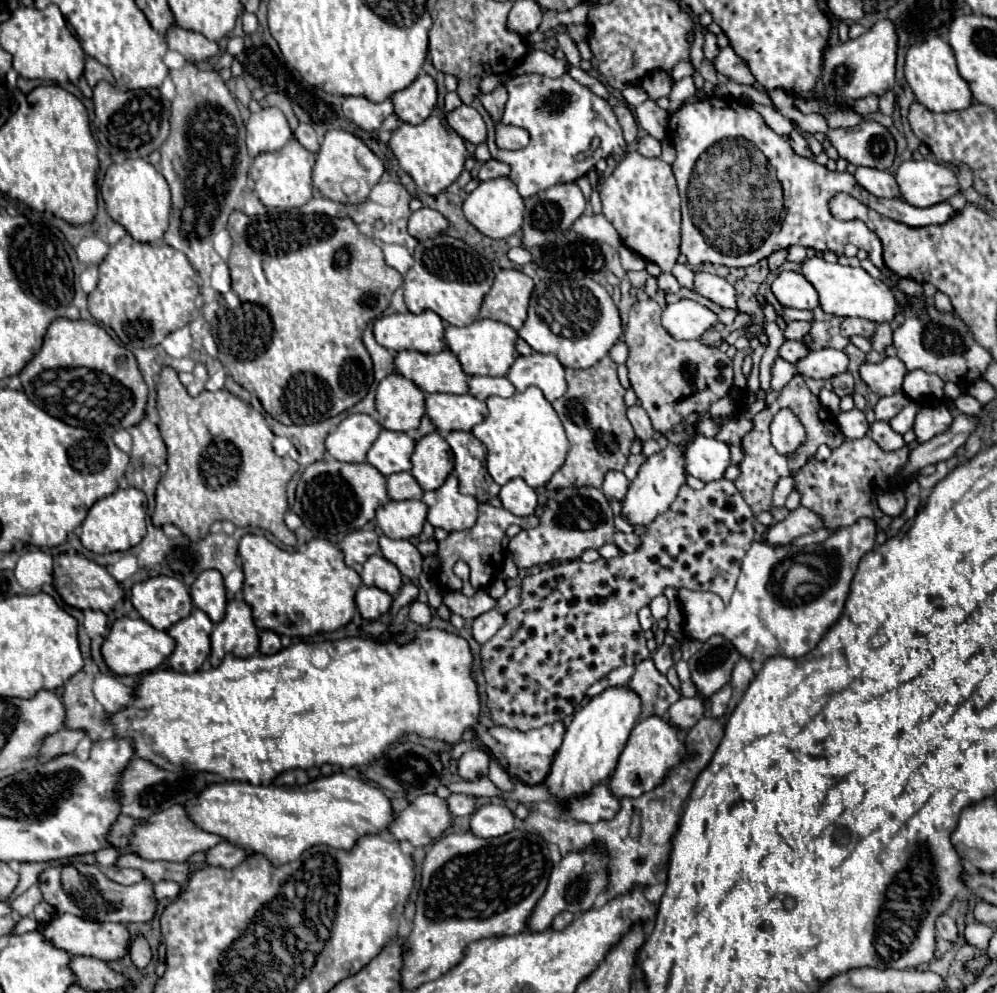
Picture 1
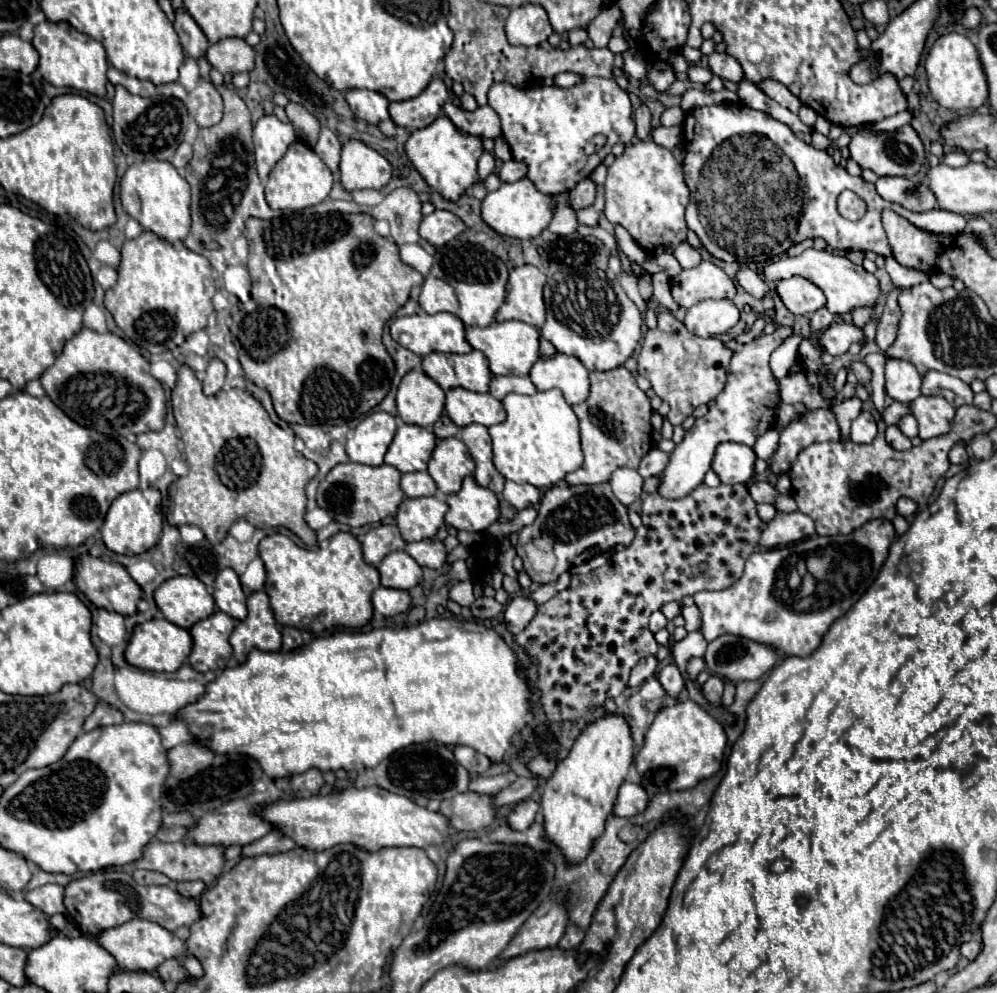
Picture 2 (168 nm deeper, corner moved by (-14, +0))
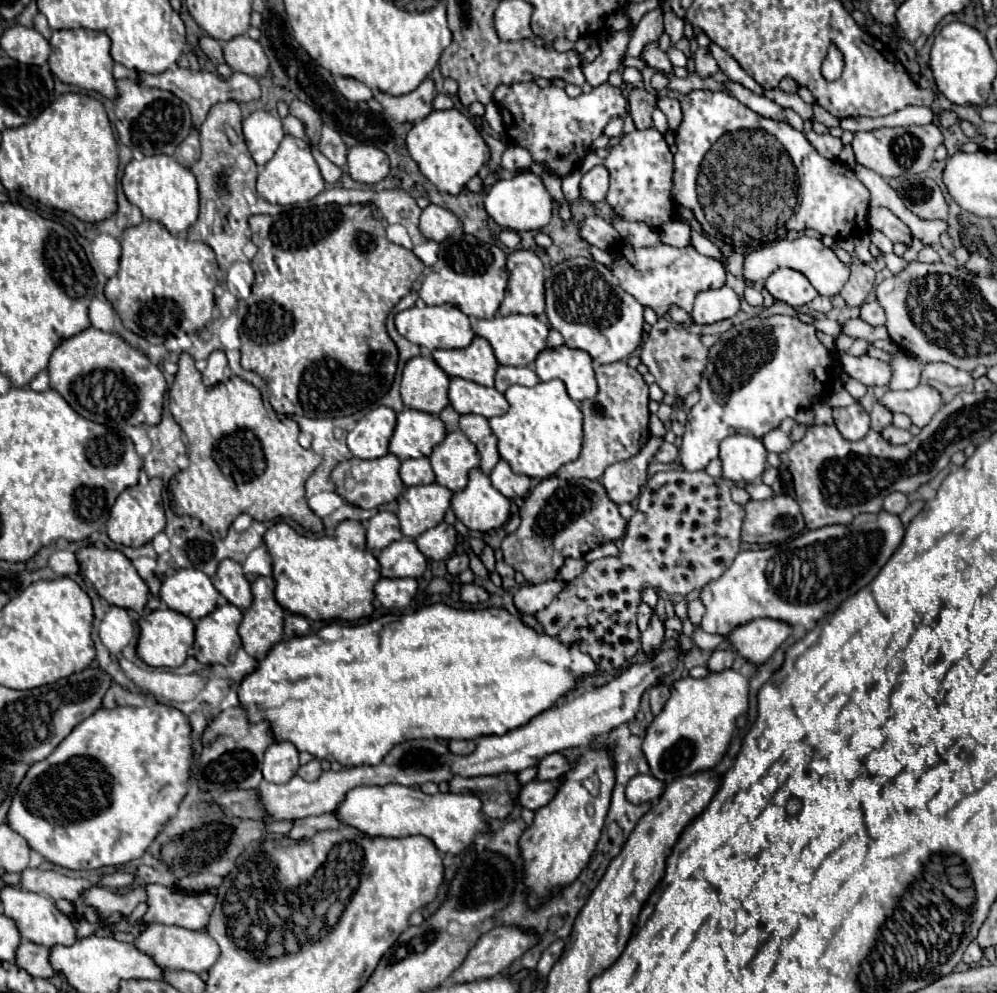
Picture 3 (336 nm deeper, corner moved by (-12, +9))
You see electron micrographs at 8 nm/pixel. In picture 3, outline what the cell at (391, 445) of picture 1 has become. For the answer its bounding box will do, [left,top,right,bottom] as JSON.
[390,407,446,461]

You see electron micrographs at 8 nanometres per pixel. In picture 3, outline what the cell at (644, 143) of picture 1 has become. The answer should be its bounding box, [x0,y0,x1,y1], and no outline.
[658,97,682,131]

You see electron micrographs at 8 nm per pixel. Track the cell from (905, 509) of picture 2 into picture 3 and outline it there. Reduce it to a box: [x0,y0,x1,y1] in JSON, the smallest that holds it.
[884,493,908,515]

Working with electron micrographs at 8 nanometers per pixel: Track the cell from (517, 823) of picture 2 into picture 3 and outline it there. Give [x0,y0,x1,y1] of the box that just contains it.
[518,781,560,811]

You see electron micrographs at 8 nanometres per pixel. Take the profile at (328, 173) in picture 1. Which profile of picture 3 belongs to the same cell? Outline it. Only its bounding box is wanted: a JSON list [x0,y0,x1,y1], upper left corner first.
[348,145,390,183]

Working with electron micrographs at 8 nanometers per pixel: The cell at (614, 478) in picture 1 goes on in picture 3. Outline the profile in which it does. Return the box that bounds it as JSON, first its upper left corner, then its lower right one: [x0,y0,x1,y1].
[604,437,664,503]

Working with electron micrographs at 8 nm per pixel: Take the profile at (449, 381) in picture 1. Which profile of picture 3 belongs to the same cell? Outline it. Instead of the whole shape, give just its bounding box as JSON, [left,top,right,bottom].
[432,337,498,387]

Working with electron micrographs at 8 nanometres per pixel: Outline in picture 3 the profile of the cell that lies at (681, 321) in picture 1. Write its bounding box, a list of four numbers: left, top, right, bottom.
[692,285,740,325]

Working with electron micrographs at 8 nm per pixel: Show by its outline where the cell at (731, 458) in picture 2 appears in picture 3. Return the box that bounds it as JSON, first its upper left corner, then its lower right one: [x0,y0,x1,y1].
[720,435,768,485]

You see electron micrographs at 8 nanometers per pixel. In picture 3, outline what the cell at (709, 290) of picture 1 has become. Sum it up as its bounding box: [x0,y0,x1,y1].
[608,239,726,317]

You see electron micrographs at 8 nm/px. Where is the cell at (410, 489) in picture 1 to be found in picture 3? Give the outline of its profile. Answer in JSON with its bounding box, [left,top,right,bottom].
[400,457,434,487]

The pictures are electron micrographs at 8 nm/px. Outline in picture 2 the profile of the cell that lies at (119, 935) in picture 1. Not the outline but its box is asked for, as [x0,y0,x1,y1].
[96,920,186,972]

